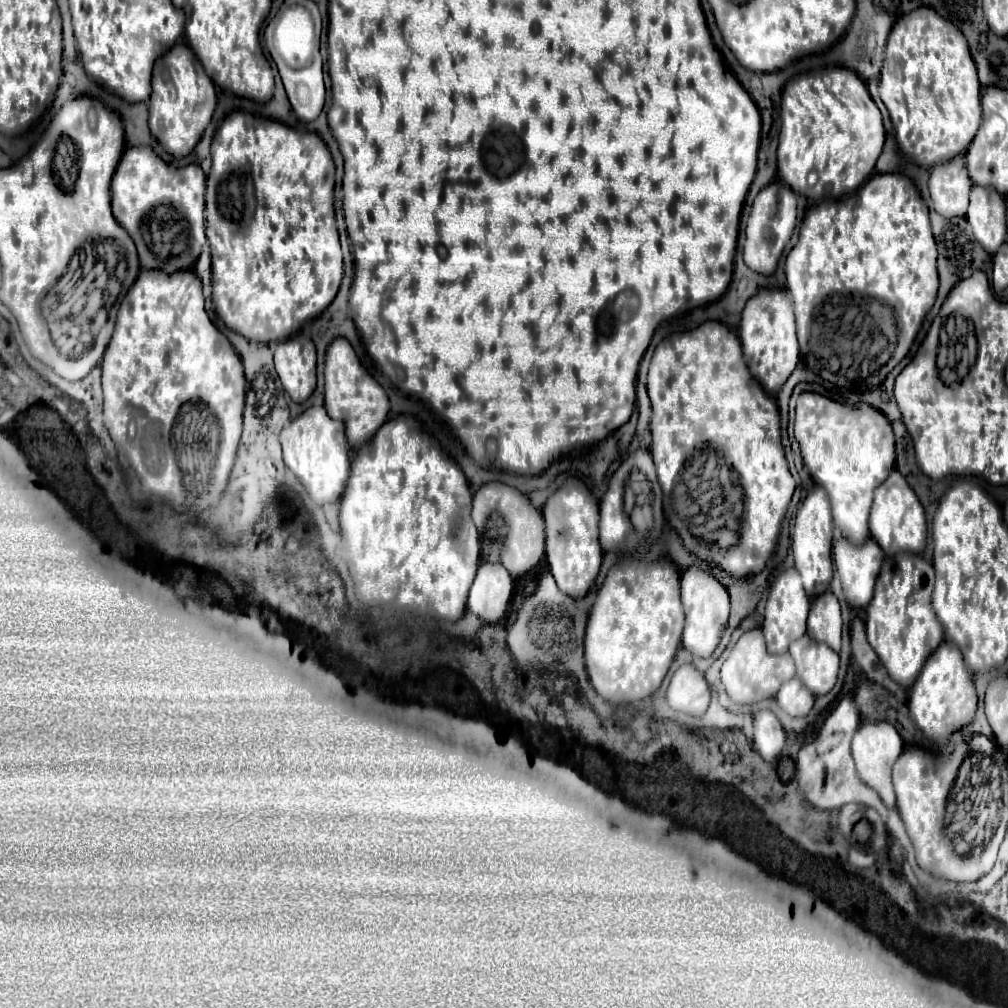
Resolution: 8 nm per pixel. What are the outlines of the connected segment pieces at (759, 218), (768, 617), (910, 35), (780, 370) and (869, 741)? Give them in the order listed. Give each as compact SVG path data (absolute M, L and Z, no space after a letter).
M772 182L756 196L752 204L752 212L746 226L746 244L744 244L746 266L758 274L770 276L778 266L784 246L792 238L794 226L796 226L796 194L782 182Z
M794 568L778 572L774 582L770 584L766 614L764 614L764 622L762 622L762 632L764 632L764 638L766 638L768 652L784 654L784 652L788 652L790 642L794 642L794 640L798 640L798 636L806 634L808 610L810 610L810 600L806 596L804 588L802 588L802 580L800 580L798 572Z
M932 8L902 16L888 36L880 98L890 112L902 154L918 166L930 168L964 154L980 126L982 108L976 66L962 32Z
M760 290L756 296L752 296L742 312L738 334L750 374L768 394L776 396L800 360L794 310L786 290Z
M862 722L858 732L854 734L852 748L854 748L854 764L856 764L858 778L866 786L870 786L872 790L878 792L878 796L882 798L886 808L894 808L896 806L896 796L894 796L890 776L892 776L894 762L904 752L904 742L902 742L900 734L896 732L896 728L892 724L888 724L888 722Z

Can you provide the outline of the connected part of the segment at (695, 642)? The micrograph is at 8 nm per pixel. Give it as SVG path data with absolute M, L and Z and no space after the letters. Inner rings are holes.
M692 566L680 576L682 584L682 606L686 614L686 624L682 632L682 646L698 658L710 658L716 650L726 624L728 624L728 612L730 612L730 598L726 588L708 572L702 572L700 568Z

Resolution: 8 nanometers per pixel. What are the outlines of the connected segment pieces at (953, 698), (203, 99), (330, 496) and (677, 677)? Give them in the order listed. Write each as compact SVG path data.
M942 642L938 650L932 652L932 656L926 660L914 686L910 688L908 696L910 716L914 718L916 726L924 732L924 736L942 748L948 744L954 732L974 722L976 706L978 706L976 688L970 672L966 672L962 654L958 652L958 648L954 648L954 644Z
M176 44L156 62L148 108L152 136L174 158L188 156L212 120L216 108L216 88L186 44Z
M322 406L308 408L302 416L284 426L280 434L280 444L284 452L284 464L300 480L314 504L324 506L340 500L350 474L348 442L342 422L332 420Z
M684 664L674 672L670 680L666 702L672 710L698 718L706 712L710 704L708 682L692 664Z

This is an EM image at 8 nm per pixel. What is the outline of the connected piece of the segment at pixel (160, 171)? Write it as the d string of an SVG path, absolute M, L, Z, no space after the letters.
M134 146L122 154L110 186L112 214L134 240L140 268L174 274L194 266L206 244L204 190L206 176L198 164L172 168L150 146Z

